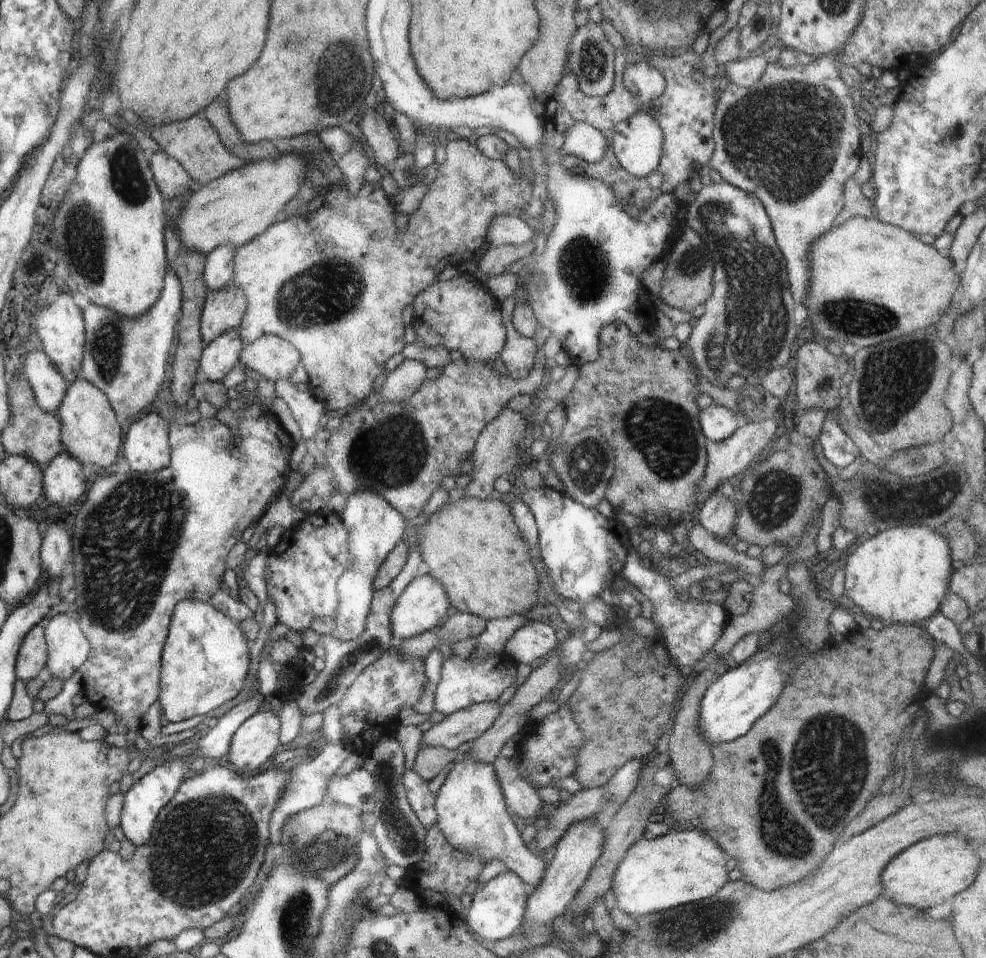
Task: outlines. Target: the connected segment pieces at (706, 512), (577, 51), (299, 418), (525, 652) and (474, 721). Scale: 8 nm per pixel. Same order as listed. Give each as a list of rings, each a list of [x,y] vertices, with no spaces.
[[[718,491],[709,494],[699,504],[695,520],[717,539],[728,537],[736,519],[736,508],[732,501]]]
[[[588,21],[587,24],[577,28],[570,40],[568,62],[566,71],[576,78],[576,84],[582,94],[591,98],[603,98],[613,88],[614,81],[614,52],[615,49],[607,40],[601,24]]]
[[[288,379],[276,381],[275,388],[276,395],[286,402],[296,420],[302,438],[313,439],[326,419],[322,404],[313,398],[306,386],[298,386]]]
[[[535,619],[520,626],[506,642],[504,653],[517,664],[532,664],[538,658],[548,658],[558,650],[556,625]]]
[[[493,701],[473,704],[454,714],[446,715],[438,724],[423,732],[421,746],[442,746],[449,750],[465,749],[494,725],[502,710],[504,706]]]

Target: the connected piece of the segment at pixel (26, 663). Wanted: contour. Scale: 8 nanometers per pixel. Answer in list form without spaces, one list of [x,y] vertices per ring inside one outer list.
[[[41,623],[30,631],[23,643],[19,665],[16,666],[16,675],[24,682],[35,679],[38,672],[46,666],[46,658],[48,658],[48,652],[46,652],[44,628]]]

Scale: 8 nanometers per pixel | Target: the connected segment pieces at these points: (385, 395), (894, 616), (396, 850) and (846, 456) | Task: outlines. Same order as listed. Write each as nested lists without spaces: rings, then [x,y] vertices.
[[[406,358],[399,364],[394,372],[387,374],[384,385],[381,387],[380,394],[375,396],[377,400],[386,402],[404,402],[410,398],[426,379],[426,364],[420,360]]]
[[[896,526],[892,528],[887,528],[886,530],[878,531],[875,536],[868,538],[864,541],[854,553],[848,556],[845,576],[844,576],[844,594],[854,603],[854,608],[856,612],[860,612],[863,615],[866,615],[868,618],[879,619],[885,624],[894,623],[894,624],[908,624],[916,623],[923,625],[926,623],[929,618],[938,612],[940,608],[940,602],[944,598],[944,594],[949,590],[949,581],[954,570],[955,564],[950,560],[950,548],[948,548],[948,540],[943,535],[943,532],[932,530],[928,526]]]
[[[396,737],[380,738],[373,750],[367,752],[363,768],[370,772],[376,786],[372,810],[373,818],[376,818],[373,834],[385,862],[406,870],[410,866],[418,865],[425,850],[427,829],[422,827],[406,798],[405,788],[400,780],[405,768],[405,755]]]
[[[831,417],[825,419],[818,439],[825,458],[838,469],[846,468],[861,455],[856,444]]]

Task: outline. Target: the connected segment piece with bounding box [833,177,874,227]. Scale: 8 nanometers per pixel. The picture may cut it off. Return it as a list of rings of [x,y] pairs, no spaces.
[[[852,177],[844,186],[844,206],[840,210],[840,214],[836,216],[833,227],[844,224],[846,220],[854,216],[873,217],[873,202],[868,196],[860,190],[861,184]]]

